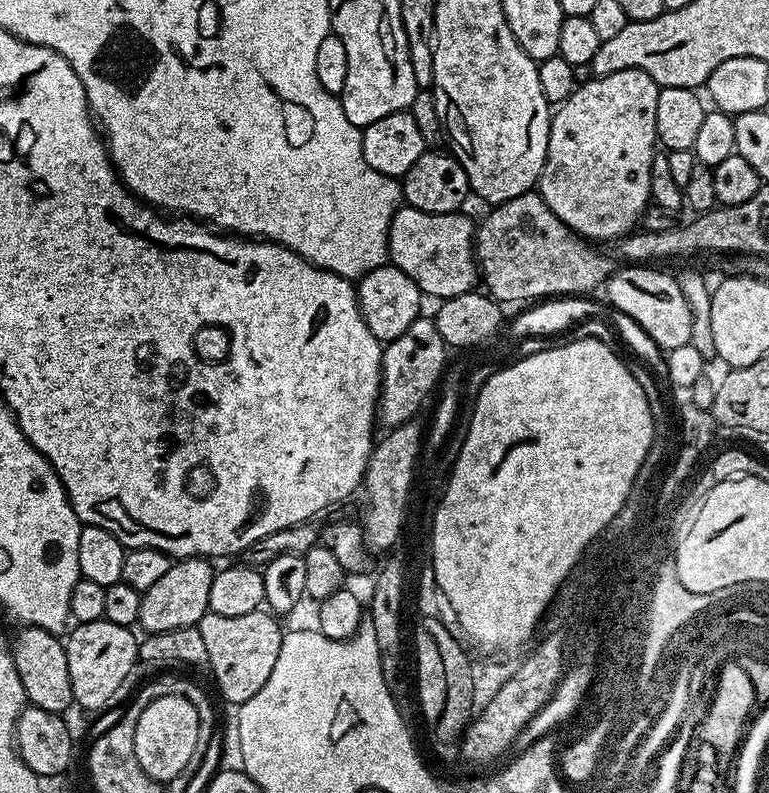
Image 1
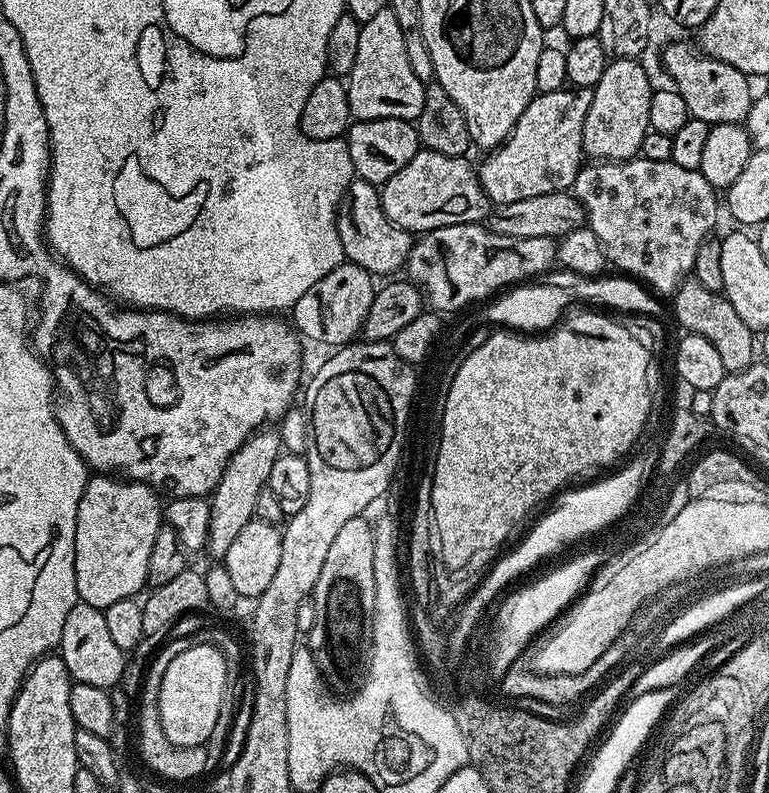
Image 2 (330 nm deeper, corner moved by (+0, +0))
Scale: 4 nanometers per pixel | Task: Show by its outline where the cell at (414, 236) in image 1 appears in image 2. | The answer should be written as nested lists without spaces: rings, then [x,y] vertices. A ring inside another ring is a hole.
[[[359,178],[353,179],[336,214],[336,229],[342,242],[345,261],[362,266],[372,273],[373,277],[391,277],[399,273],[396,272],[399,268],[401,271],[407,265],[408,255],[414,243],[413,233],[399,228],[394,222],[390,222],[390,218],[386,218],[384,208],[380,205],[377,185]]]

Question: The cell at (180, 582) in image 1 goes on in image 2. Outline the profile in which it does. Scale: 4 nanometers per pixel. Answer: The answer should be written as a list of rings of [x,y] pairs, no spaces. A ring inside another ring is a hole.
[[[265,426],[242,445],[230,458],[222,478],[216,483],[216,491],[210,496],[210,534],[208,535],[207,555],[212,555],[213,561],[223,561],[226,550],[234,543],[234,538],[256,515],[258,494],[270,478],[270,470],[274,470],[274,462],[281,455],[282,445],[279,431],[275,427]]]

